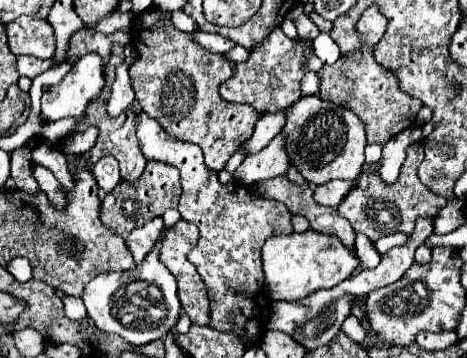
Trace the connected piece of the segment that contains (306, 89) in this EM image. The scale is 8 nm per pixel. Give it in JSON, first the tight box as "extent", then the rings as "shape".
{"extent":[301,73,319,97],"shape":[[[305,73],[301,81],[301,97],[303,95],[313,95],[319,89],[319,77],[317,73]]]}

